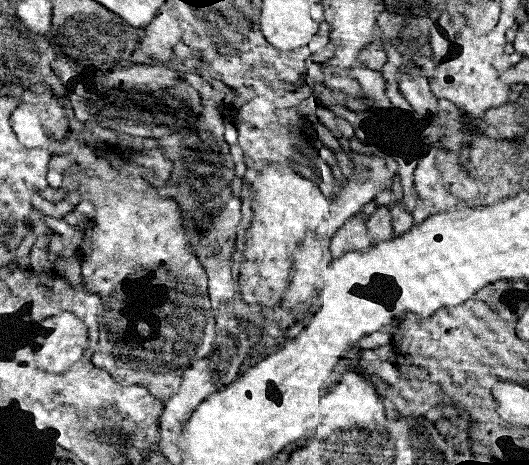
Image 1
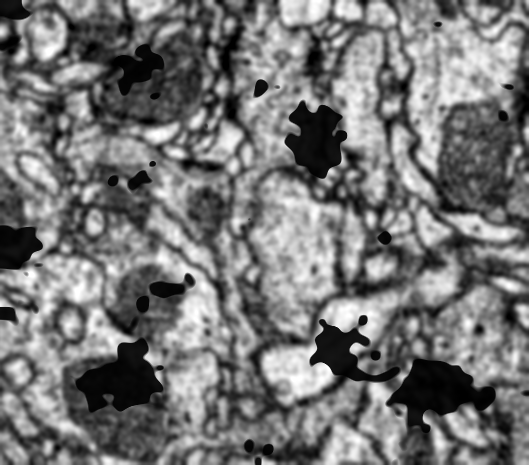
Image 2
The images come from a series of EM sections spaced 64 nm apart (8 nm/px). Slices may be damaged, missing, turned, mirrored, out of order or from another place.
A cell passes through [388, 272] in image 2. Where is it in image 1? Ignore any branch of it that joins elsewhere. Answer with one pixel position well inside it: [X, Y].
[380, 225]

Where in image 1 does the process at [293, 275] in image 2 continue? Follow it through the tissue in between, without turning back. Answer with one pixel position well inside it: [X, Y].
[284, 205]

